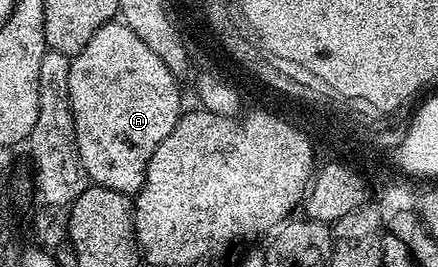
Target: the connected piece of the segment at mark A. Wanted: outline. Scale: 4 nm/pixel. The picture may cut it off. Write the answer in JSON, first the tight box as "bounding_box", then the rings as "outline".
{"bounding_box":[67,21,183,197],"outline":[[[122,21],[104,23],[84,49],[72,56],[67,77],[77,152],[88,182],[130,197],[141,190],[155,149],[173,132],[183,114],[183,98],[172,76],[173,67],[165,64],[160,53],[147,40],[140,39],[133,29]]]}

